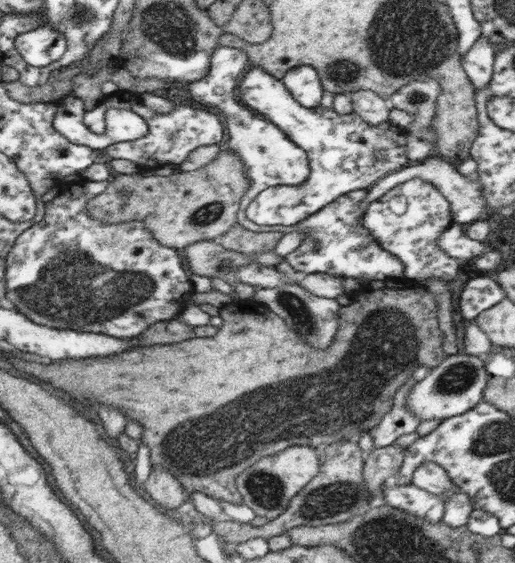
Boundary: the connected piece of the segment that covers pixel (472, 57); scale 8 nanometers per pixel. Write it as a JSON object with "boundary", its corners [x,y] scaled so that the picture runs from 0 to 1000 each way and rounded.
{"boundary":[[[934,62],[915,87],[899,98],[897,119],[924,158],[934,158],[953,144],[963,92],[950,66]]]}

